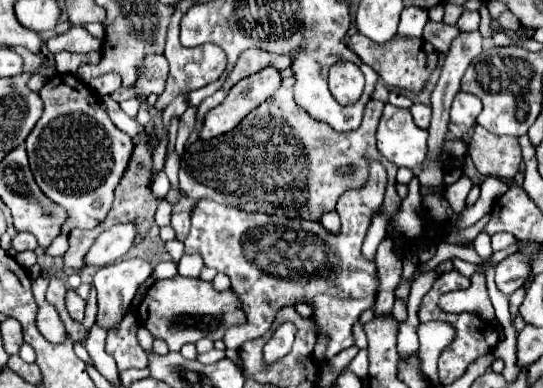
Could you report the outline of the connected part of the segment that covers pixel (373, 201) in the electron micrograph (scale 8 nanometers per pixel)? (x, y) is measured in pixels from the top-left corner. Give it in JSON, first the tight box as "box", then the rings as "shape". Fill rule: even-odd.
{"box":[184,161,387,358],"shape":[[[372,161],[369,167],[368,184],[362,190],[346,192],[338,200],[338,212],[342,228],[338,234],[328,232],[322,222],[308,222],[304,218],[288,218],[288,216],[270,216],[260,212],[246,212],[242,208],[218,204],[210,198],[200,198],[192,212],[192,228],[188,238],[184,240],[186,254],[200,254],[208,268],[224,272],[230,278],[230,290],[240,298],[240,308],[244,308],[246,322],[240,326],[230,326],[224,334],[226,348],[238,348],[244,340],[258,338],[265,334],[272,326],[276,312],[280,306],[292,304],[308,304],[314,308],[312,320],[316,324],[318,336],[328,338],[328,346],[324,356],[332,358],[344,348],[354,344],[352,326],[356,324],[358,316],[368,310],[378,292],[378,268],[374,260],[364,258],[362,242],[372,222],[372,216],[383,202],[387,185],[387,173],[379,162]]]}

